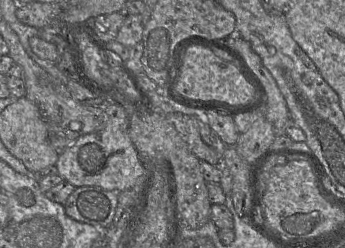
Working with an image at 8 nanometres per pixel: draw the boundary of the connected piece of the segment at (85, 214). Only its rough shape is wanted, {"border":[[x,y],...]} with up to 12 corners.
{"border":[[81,186],[63,205],[70,218],[104,231],[114,191]]}

